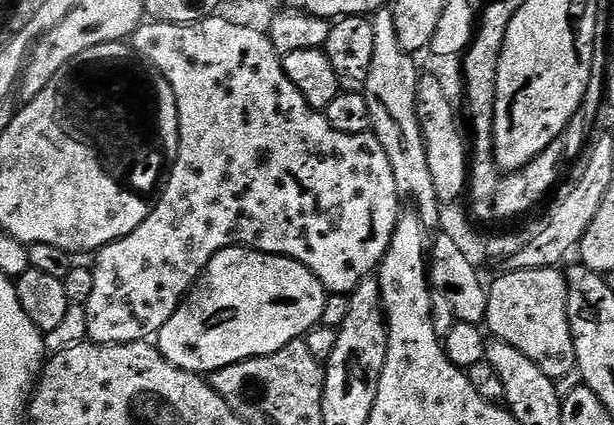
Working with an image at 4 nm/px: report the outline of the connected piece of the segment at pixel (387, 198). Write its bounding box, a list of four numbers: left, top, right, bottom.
[83,17,403,343]

